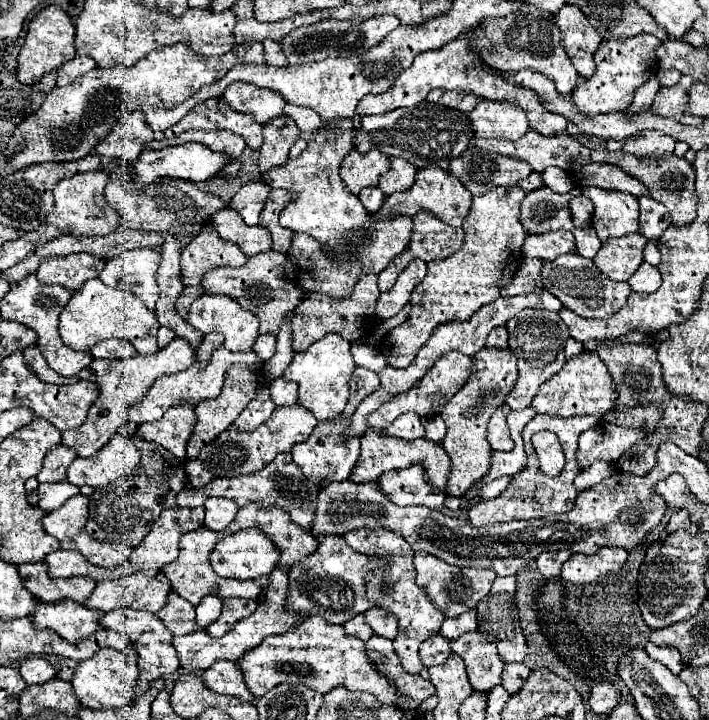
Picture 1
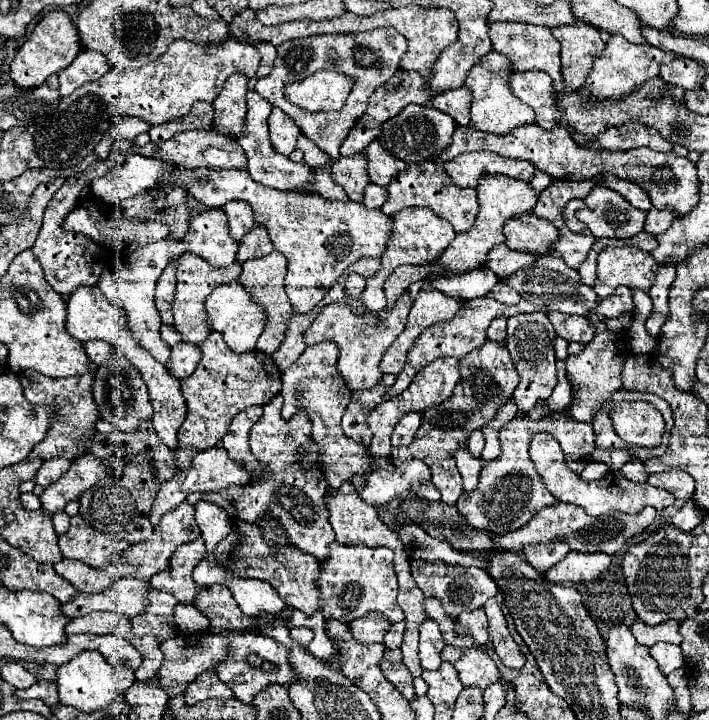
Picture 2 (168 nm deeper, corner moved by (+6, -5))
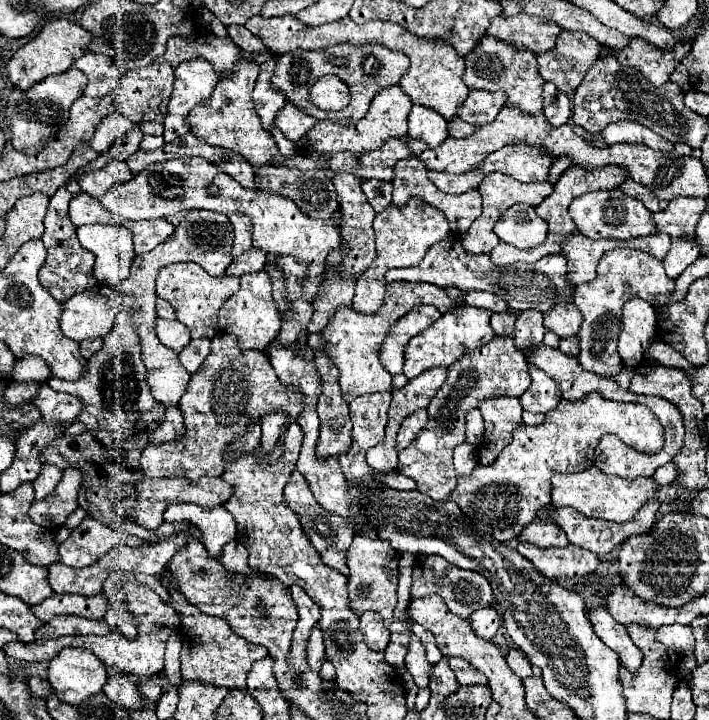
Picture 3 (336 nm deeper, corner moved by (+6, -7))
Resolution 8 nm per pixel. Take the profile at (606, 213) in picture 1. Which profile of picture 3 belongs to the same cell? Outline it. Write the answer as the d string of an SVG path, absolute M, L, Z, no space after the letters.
M620 189L612 191L594 191L594 193L584 193L576 197L570 203L570 215L572 221L576 223L578 231L590 239L634 239L634 237L644 237L644 235L654 235L658 233L656 223L652 219L652 211L644 207L642 201L626 195Z

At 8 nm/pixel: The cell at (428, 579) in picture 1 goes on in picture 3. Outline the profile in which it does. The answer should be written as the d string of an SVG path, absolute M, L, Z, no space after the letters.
M424 555L424 557L416 557L416 563L414 563L414 573L412 573L412 597L428 597L432 593L438 593L448 609L452 613L456 613L458 617L470 617L476 609L482 609L482 607L490 607L494 603L494 595L492 595L492 589L490 589L490 583L474 573L474 571L466 571L466 569L460 569L460 567L454 567L452 563L446 563L446 559L442 557L434 557L434 555Z

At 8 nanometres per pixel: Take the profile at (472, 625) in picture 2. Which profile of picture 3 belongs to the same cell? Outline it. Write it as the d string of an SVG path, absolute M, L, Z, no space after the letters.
M484 607L470 615L470 623L478 637L492 639L498 633L498 629L502 627L502 617L494 607Z

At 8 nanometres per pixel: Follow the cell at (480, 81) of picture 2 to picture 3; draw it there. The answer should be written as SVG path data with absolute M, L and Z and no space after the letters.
M484 35L478 41L478 47L470 55L464 57L466 71L464 71L464 83L470 89L484 89L484 91L506 91L508 105L518 105L526 113L538 113L542 111L542 85L544 79L538 73L536 55L526 49L510 47L508 43Z

